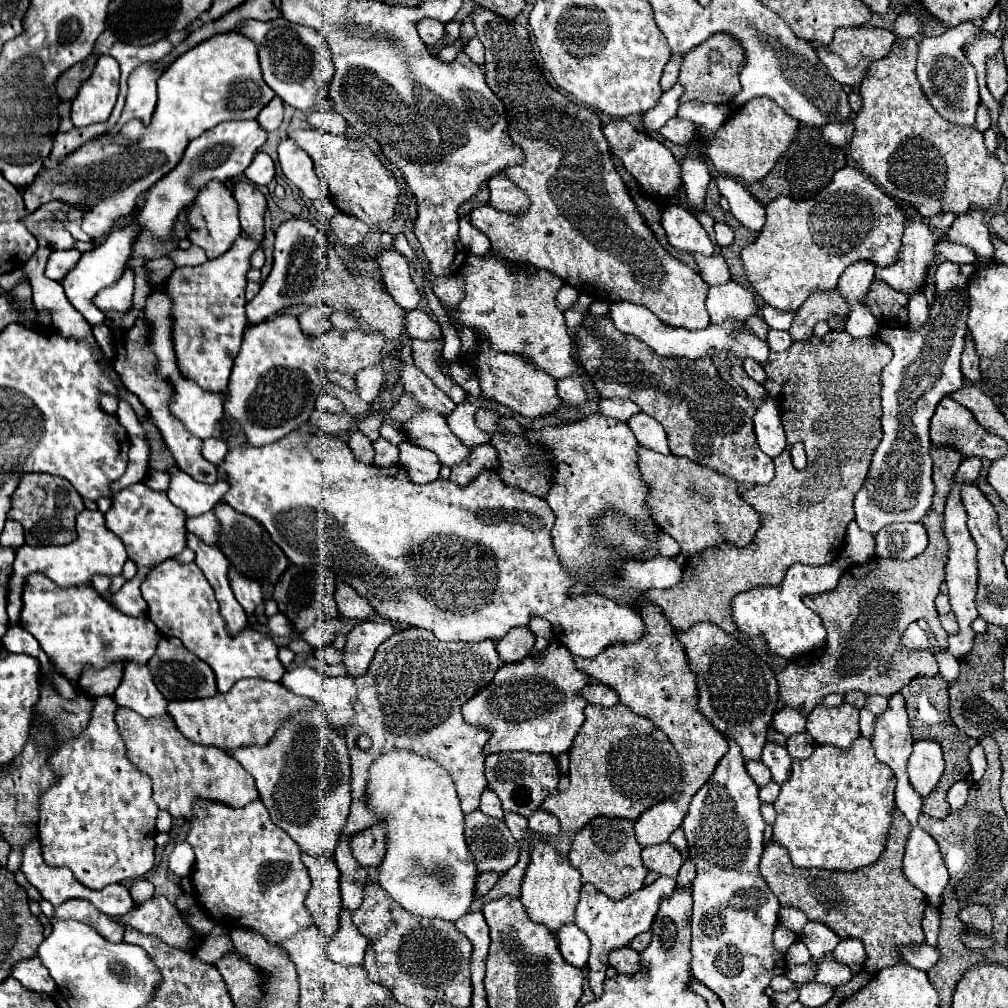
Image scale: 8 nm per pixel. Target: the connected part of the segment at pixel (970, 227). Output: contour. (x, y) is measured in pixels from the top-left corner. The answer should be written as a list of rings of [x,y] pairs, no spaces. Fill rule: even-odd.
[[[971,213],[971,217],[957,217],[945,239],[969,245],[981,259],[991,259],[995,253],[989,229],[983,221],[983,213]]]

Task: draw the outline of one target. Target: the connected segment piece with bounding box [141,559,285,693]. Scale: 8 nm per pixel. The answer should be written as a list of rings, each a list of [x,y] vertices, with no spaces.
[[[175,559],[165,561],[165,569],[155,569],[143,583],[141,593],[149,607],[149,619],[155,623],[157,631],[165,637],[177,637],[183,645],[203,659],[217,677],[217,687],[221,693],[227,693],[243,677],[259,677],[267,681],[279,681],[285,673],[273,639],[265,633],[245,627],[237,635],[227,631],[225,619],[219,613],[219,603],[215,601],[209,581],[203,577],[201,569],[195,563],[179,563]]]

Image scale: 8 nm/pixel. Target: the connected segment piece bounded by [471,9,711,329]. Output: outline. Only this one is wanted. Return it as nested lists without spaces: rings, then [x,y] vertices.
[[[487,9],[471,17],[485,45],[485,81],[503,101],[511,141],[525,155],[521,165],[503,173],[529,197],[529,207],[521,215],[484,205],[471,211],[471,223],[489,237],[495,253],[517,265],[551,269],[593,299],[643,305],[671,327],[705,329],[711,323],[705,309],[709,285],[691,267],[671,257],[639,215],[615,171],[597,111],[547,87],[523,25]]]

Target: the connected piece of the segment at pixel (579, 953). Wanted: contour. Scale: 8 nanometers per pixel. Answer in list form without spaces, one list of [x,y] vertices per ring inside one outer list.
[[[561,925],[557,931],[557,947],[567,963],[583,969],[589,957],[589,937],[575,925]]]

